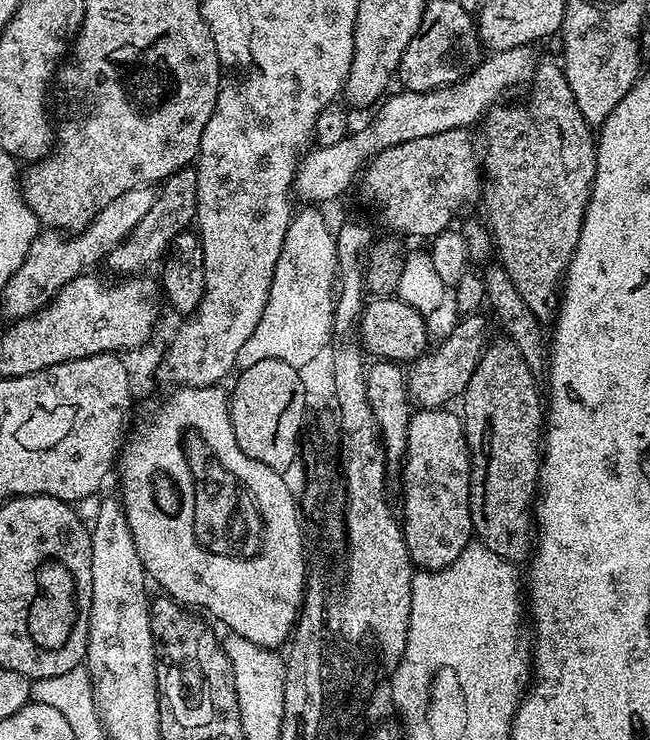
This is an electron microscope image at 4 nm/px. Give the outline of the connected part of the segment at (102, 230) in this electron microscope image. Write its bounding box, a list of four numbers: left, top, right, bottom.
[2,186,157,322]

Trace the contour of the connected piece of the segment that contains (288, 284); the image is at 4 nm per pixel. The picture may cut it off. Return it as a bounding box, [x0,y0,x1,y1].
[237,205,336,369]

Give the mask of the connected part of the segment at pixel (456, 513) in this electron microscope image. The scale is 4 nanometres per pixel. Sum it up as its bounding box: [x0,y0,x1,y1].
[402,408,473,570]

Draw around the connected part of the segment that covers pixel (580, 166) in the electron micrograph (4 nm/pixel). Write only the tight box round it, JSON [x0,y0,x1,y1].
[482,63,596,322]

